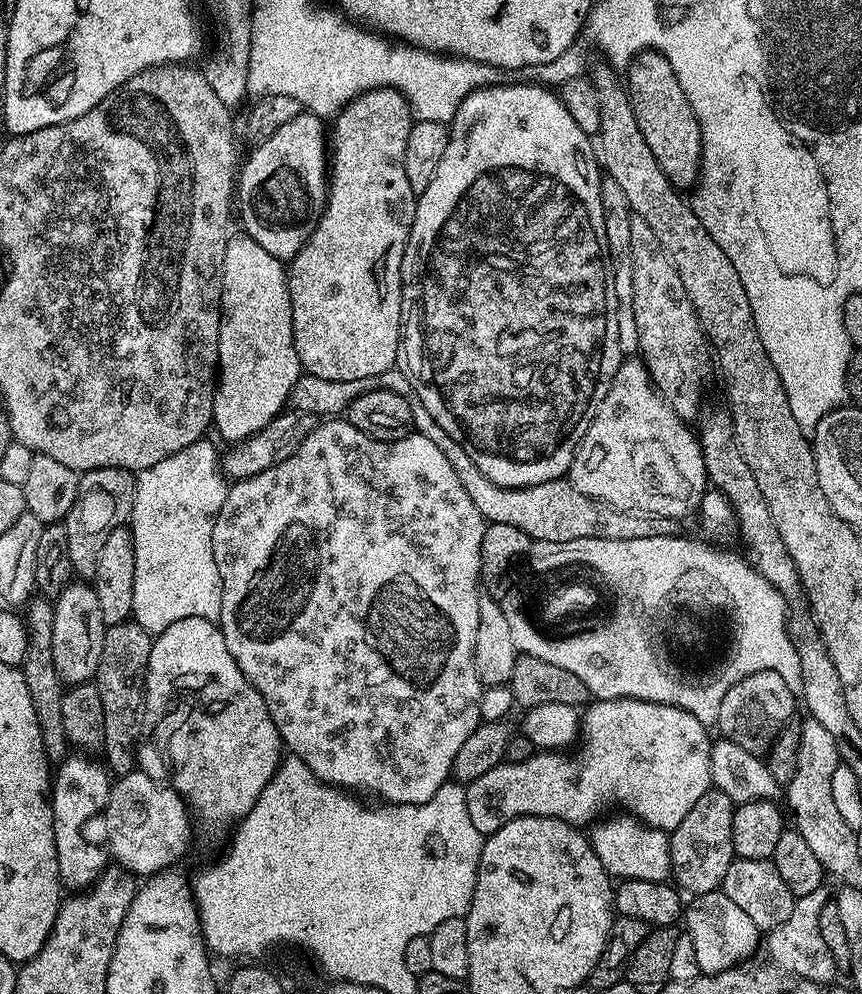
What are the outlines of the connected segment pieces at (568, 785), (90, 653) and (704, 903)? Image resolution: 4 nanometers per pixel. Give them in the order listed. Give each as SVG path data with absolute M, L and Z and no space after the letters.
M630 698L596 700L583 709L578 747L575 749L577 757L568 756L572 754L565 754L560 750L540 750L537 751L535 756L526 758L526 762L518 762L517 764L505 762L494 766L490 770L486 770L486 774L482 774L482 778L478 778L473 784L467 785L464 793L466 794L466 810L470 810L470 822L474 822L475 828L486 838L491 836L493 832L498 831L502 826L506 826L506 822L510 822L519 816L549 816L573 826L588 826L605 811L603 808L607 804L617 804L620 807L617 809L623 810L627 815L635 816L637 820L650 825L650 827L671 834L678 826L678 822L682 822L682 818L686 818L686 814L690 814L691 808L694 807L694 802L698 802L698 798L702 798L702 794L706 794L712 788L710 750L712 749L713 741L711 739L708 740L708 732L709 729L702 722L698 722L698 718L694 718L692 714L678 706L655 704L654 702L631 700Z
M91 583L67 584L62 594L55 597L52 653L54 666L65 685L87 684L95 677L98 658L102 658L102 638L105 627L102 622L102 610L98 610L98 594Z
M723 890L692 896L682 912L682 924L694 942L694 958L698 958L701 973L724 972L747 961L755 948L762 944L762 929L740 909L735 902L726 898Z

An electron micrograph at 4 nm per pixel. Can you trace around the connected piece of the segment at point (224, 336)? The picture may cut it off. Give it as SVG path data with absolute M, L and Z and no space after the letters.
M246 234L229 235L226 262L222 262L224 287L220 294L220 341L218 342L218 383L212 399L214 432L229 445L258 434L266 425L285 411L292 387L302 375L300 359L292 341L292 307L288 293L288 274L285 265L270 250L262 250L254 238Z

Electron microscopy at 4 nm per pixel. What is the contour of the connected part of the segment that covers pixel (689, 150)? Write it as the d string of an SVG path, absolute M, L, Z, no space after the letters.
M651 50L639 52L636 59L627 65L628 101L632 104L634 118L638 118L638 130L654 154L654 162L662 166L668 181L677 190L691 189L697 183L702 158L702 134L700 123L666 58Z

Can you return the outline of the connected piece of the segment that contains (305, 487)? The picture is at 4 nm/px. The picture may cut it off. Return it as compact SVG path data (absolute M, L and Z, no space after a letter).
M328 418L317 423L314 431L302 442L302 446L286 462L278 462L270 466L270 470L262 470L262 474L254 474L245 480L235 481L228 489L226 502L222 502L222 510L216 515L216 525L212 535L212 549L214 550L214 562L218 566L218 574L222 578L222 610L220 611L220 632L226 638L226 650L238 662L238 670L246 674L246 678L262 694L266 706L270 710L270 718L274 718L274 726L278 730L283 747L291 755L302 758L306 766L323 784L331 784L341 790L356 790L352 788L365 788L368 792L380 796L381 801L390 804L421 804L430 798L444 785L449 783L452 776L452 763L454 758L458 758L458 749L462 742L474 734L474 730L480 725L480 694L482 685L480 679L476 677L474 670L474 634L478 634L478 598L482 591L482 577L480 574L480 563L482 562L482 534L484 533L486 522L482 514L478 514L478 506L470 502L470 494L462 490L462 482L458 482L458 474L454 474L454 468L450 466L450 460L446 454L429 438L422 433L413 431L411 436L398 438L394 442L382 442L362 434L358 426L354 426L346 418Z

